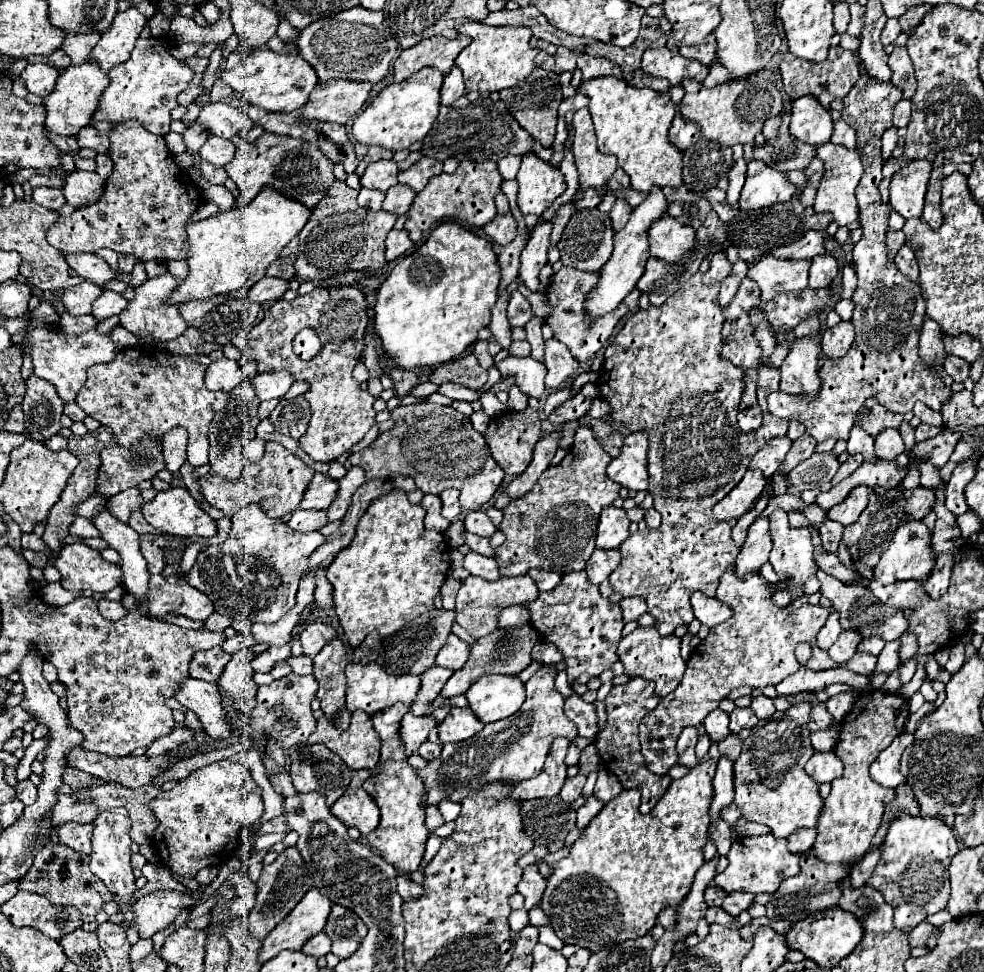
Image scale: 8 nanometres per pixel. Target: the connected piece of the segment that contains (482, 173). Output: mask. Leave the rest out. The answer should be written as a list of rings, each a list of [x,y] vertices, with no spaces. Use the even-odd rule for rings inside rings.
[[[462,160],[454,174],[438,174],[430,178],[424,190],[420,190],[414,198],[414,206],[408,210],[408,220],[404,228],[410,232],[410,240],[416,244],[424,238],[426,230],[432,230],[440,220],[452,220],[452,222],[464,222],[474,228],[486,226],[496,216],[494,198],[500,192],[502,176],[498,174],[496,162],[474,162],[474,160]]]

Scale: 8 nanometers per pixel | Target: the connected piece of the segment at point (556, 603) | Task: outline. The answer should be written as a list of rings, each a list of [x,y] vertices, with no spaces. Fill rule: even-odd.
[[[584,570],[562,576],[554,590],[542,592],[534,602],[524,606],[530,610],[530,626],[562,652],[568,684],[586,684],[590,678],[600,676],[606,668],[618,662],[616,648],[624,628],[622,610],[618,604],[610,604],[600,596],[598,586],[586,580]]]

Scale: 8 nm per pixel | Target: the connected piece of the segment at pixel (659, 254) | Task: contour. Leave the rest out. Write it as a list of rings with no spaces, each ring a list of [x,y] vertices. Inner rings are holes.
[[[664,214],[648,230],[650,256],[662,262],[682,262],[682,258],[694,248],[696,232],[690,226],[676,222],[672,216]]]

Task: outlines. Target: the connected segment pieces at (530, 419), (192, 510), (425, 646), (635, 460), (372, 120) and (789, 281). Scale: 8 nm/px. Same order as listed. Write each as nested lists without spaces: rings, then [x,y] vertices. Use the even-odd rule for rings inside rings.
[[[528,408],[524,412],[508,412],[500,418],[492,418],[484,438],[486,438],[486,444],[490,446],[492,458],[500,464],[500,468],[510,476],[518,476],[530,464],[532,450],[540,440],[540,414],[538,410]]]
[[[170,488],[158,492],[154,500],[142,506],[146,522],[162,534],[182,538],[212,538],[218,528],[216,522],[200,508],[186,488]]]
[[[436,608],[414,618],[412,622],[402,626],[396,634],[382,640],[382,648],[380,648],[376,664],[382,666],[384,670],[388,670],[390,674],[420,676],[424,670],[428,670],[434,664],[438,650],[442,648],[442,644],[446,642],[448,634],[452,630],[454,618],[456,618],[456,610],[436,610]]]
[[[644,430],[624,436],[624,444],[618,458],[614,458],[606,468],[608,478],[630,490],[646,490],[648,488],[646,450],[648,434]]]
[[[424,68],[416,74],[412,74],[404,82],[388,84],[354,120],[352,136],[356,142],[366,146],[382,146],[392,152],[410,148],[414,142],[422,140],[432,124],[438,118],[440,108],[440,86],[442,86],[442,74],[436,68]]]
[[[764,256],[760,262],[750,266],[748,278],[758,284],[762,302],[768,302],[780,292],[804,290],[808,286],[808,268],[810,262],[806,260],[780,260]]]

